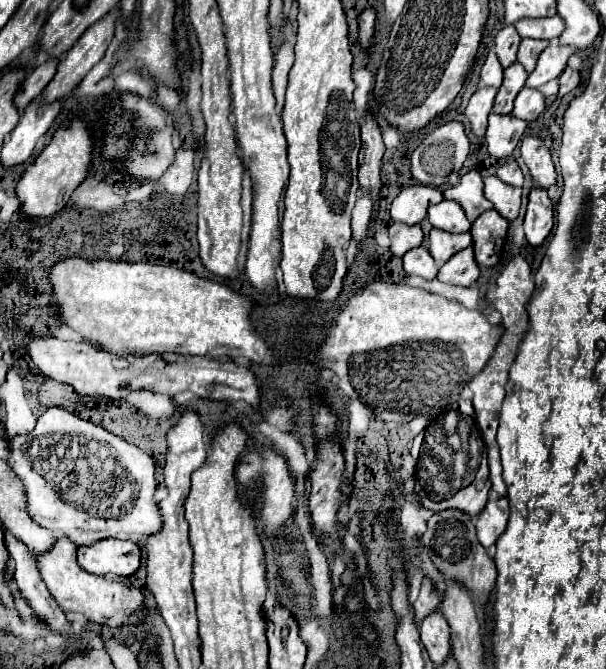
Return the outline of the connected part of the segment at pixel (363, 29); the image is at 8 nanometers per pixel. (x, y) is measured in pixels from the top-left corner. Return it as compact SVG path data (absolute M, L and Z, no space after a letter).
M365 9L359 17L359 41L361 45L367 49L371 45L371 37L375 31L375 11L373 9Z

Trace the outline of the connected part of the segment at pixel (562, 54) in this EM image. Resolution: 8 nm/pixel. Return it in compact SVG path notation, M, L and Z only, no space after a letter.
M551 43L549 47L545 47L543 53L541 53L541 57L539 57L539 61L537 61L535 71L527 77L527 83L525 85L539 89L547 81L557 79L563 73L565 65L567 65L567 57L573 51L575 51L573 47L563 47L559 43Z

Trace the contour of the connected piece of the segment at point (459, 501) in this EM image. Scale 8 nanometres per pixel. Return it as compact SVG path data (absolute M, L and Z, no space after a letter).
M490 481L485 482L483 489L477 489L476 483L473 482L471 485L459 489L457 493L447 495L441 501L423 501L423 505L427 509L431 509L431 511L441 511L441 509L457 507L457 509L463 509L469 515L477 515L485 507L485 503L487 503L490 488Z

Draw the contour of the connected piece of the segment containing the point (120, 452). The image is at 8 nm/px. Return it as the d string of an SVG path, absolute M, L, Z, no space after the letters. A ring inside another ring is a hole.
M61 407L47 409L39 417L33 433L9 437L9 467L15 473L15 477L19 477L19 481L25 485L25 501L27 501L29 517L33 517L33 521L43 527L61 531L75 545L91 545L105 537L131 539L141 545L143 537L155 533L161 527L161 515L153 499L155 493L153 459L147 453L143 453L139 447L123 441L121 437L111 435L103 427L93 425ZM59 457L67 457L67 461L77 463L77 467L45 469L45 467L59 465L55 463L55 459Z

